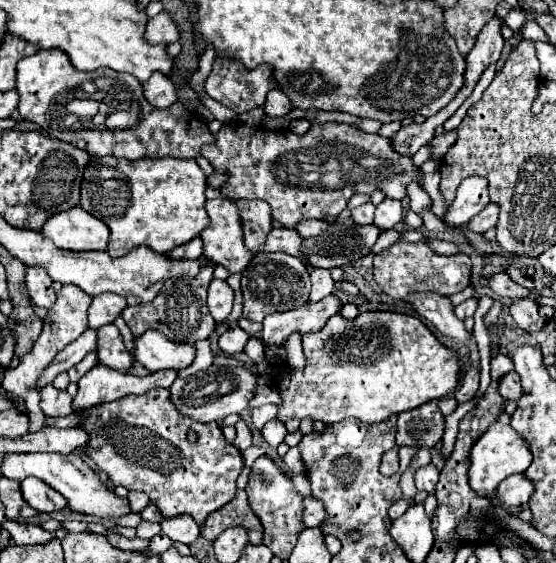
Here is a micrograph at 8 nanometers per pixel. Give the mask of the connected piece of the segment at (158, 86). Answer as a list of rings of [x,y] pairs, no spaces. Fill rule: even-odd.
[[[153,73],[151,79],[143,83],[143,93],[145,99],[157,109],[167,109],[177,101],[173,81],[161,73]]]

